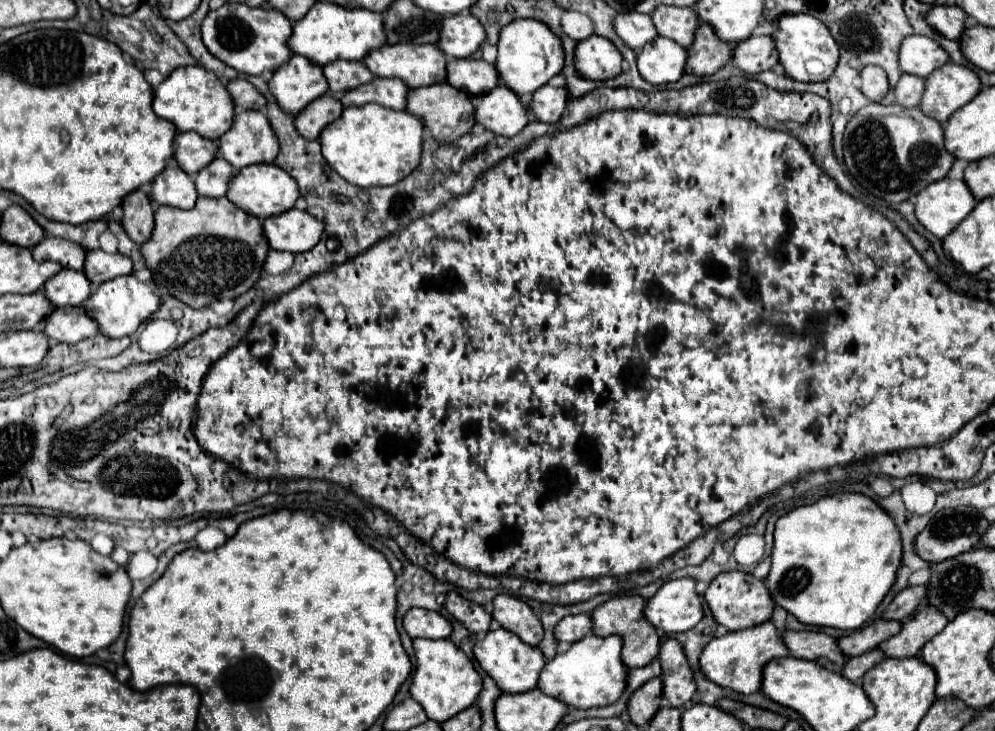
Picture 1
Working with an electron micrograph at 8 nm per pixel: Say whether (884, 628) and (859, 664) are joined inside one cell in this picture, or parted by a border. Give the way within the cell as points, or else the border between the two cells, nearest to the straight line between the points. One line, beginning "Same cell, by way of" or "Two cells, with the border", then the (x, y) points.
Two cells, with the border (847, 659), (853, 658), (854, 656), (861, 656), (862, 654), (865, 654), (866, 652), (874, 650), (874, 648), (878, 647)

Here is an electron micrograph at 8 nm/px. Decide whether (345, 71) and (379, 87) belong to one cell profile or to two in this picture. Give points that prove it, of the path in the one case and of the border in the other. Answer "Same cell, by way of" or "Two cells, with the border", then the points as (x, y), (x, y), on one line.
Two cells, with the border (340, 99), (346, 92), (372, 82), (375, 77)

